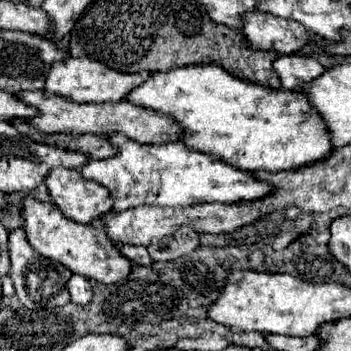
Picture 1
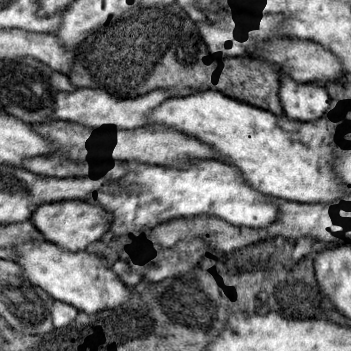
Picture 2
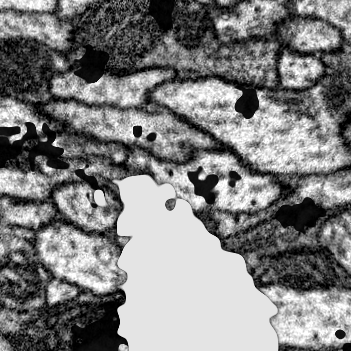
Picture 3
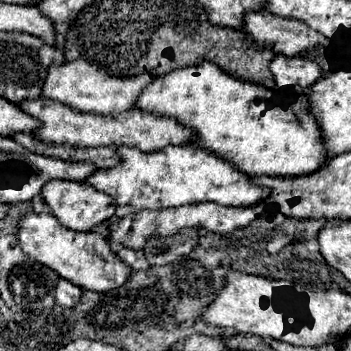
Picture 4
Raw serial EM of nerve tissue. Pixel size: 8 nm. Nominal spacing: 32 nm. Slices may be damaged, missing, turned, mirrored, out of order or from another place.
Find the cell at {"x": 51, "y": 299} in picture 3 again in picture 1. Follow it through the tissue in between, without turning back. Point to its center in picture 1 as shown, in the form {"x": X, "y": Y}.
{"x": 81, "y": 291}

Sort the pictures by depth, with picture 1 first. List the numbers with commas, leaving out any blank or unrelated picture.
1, 4, 2, 3

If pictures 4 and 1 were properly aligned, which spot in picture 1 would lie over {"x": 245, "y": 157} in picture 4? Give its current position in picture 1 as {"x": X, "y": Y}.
{"x": 254, "y": 155}

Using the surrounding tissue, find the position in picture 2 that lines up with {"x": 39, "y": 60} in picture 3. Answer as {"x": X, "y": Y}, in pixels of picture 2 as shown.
{"x": 45, "y": 81}

